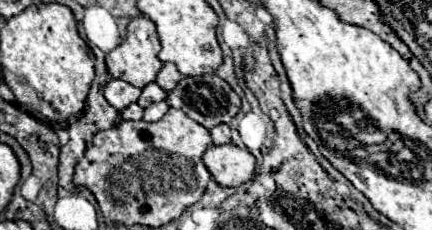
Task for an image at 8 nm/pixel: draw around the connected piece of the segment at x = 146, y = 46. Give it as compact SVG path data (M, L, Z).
M135 16L127 26L127 34L123 38L123 44L119 44L115 50L107 52L105 64L107 64L107 70L113 78L119 78L119 80L125 80L137 88L143 88L143 86L155 82L155 76L163 66L161 60L157 58L159 50L161 50L161 44L159 44L153 22L145 16Z

